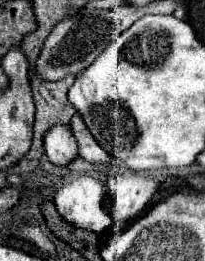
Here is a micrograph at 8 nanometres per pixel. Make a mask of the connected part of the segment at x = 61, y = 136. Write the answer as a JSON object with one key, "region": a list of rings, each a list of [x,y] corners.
{"region":[[[62,125],[50,127],[44,137],[44,147],[50,163],[58,167],[66,167],[70,161],[78,157],[78,145],[70,127],[62,127]]]}

